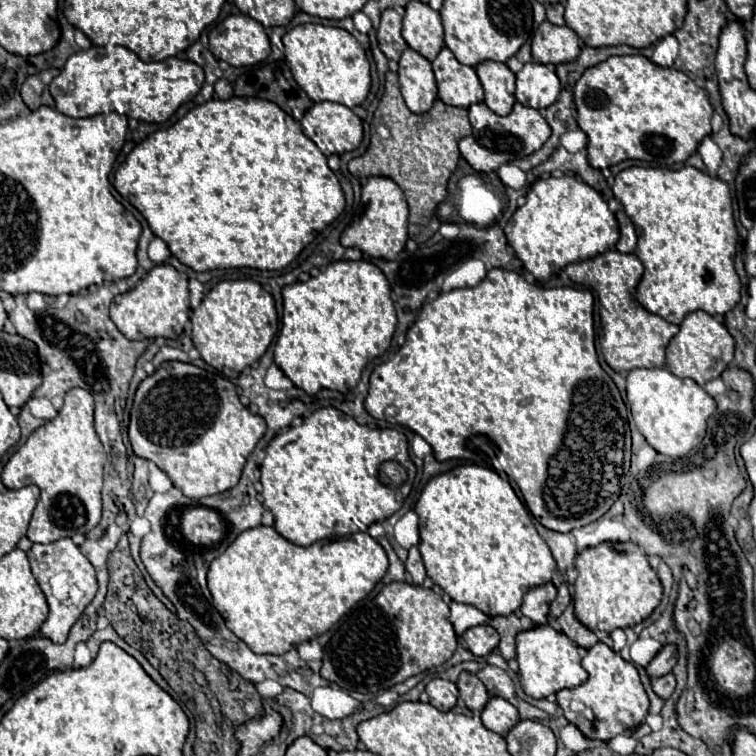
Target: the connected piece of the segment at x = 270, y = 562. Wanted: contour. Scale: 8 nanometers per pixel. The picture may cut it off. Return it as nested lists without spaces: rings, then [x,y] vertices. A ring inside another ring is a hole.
[[[253,527],[243,531],[209,565],[207,585],[213,607],[221,613],[227,627],[255,653],[283,655],[297,645],[329,631],[357,601],[361,601],[385,575],[387,555],[383,547],[365,531],[335,541],[317,541],[309,547],[295,545],[281,537],[273,527]]]

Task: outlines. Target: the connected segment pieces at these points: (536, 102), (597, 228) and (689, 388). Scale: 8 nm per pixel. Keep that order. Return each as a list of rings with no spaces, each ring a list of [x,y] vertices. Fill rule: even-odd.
[[[525,63],[517,73],[515,97],[519,103],[535,109],[545,109],[553,105],[559,97],[561,83],[555,75],[555,67],[543,63]]]
[[[561,175],[561,177],[547,177],[537,179],[533,187],[529,189],[525,197],[525,205],[519,207],[513,217],[505,225],[507,241],[511,243],[515,255],[521,259],[523,267],[541,283],[545,283],[553,273],[559,273],[567,263],[577,263],[583,259],[591,259],[595,255],[601,255],[603,251],[615,249],[615,243],[619,239],[619,227],[615,215],[609,211],[605,199],[589,187],[583,179],[577,175]]]
[[[667,367],[631,369],[627,375],[627,401],[637,429],[647,443],[669,457],[683,457],[705,435],[707,419],[715,413],[715,401],[693,379],[681,379]]]

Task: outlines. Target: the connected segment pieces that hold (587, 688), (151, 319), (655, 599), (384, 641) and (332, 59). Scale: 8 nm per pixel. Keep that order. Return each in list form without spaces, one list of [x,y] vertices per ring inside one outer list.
[[[595,643],[587,649],[583,667],[589,673],[589,679],[579,687],[561,689],[557,693],[557,705],[563,709],[565,719],[575,723],[583,735],[597,741],[609,741],[615,735],[633,733],[645,721],[649,711],[649,699],[639,681],[637,669],[605,643]]]
[[[155,265],[133,289],[117,295],[111,303],[111,319],[129,339],[175,339],[183,333],[189,311],[187,275],[179,273],[173,265]]]
[[[603,541],[595,547],[587,547],[575,557],[577,579],[573,583],[573,607],[575,617],[591,631],[611,633],[615,627],[627,629],[651,615],[659,605],[663,587],[657,573],[651,569],[645,551],[631,543]]]
[[[389,583],[381,589],[377,597],[355,605],[337,623],[333,637],[329,639],[325,647],[321,677],[331,683],[337,683],[341,689],[371,695],[383,689],[391,689],[393,685],[403,683],[405,679],[425,669],[445,663],[453,655],[455,647],[457,647],[457,637],[449,621],[449,605],[443,601],[443,597],[435,589],[409,585],[409,583]]]
[[[303,23],[283,35],[283,45],[295,81],[313,101],[335,101],[345,107],[363,103],[371,87],[369,61],[363,47],[349,31],[321,23]]]

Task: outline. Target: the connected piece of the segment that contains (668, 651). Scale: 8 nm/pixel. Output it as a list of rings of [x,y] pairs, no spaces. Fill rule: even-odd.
[[[665,645],[645,669],[647,669],[649,677],[663,677],[663,675],[671,673],[675,663],[677,663],[677,649],[675,649],[675,645]]]

